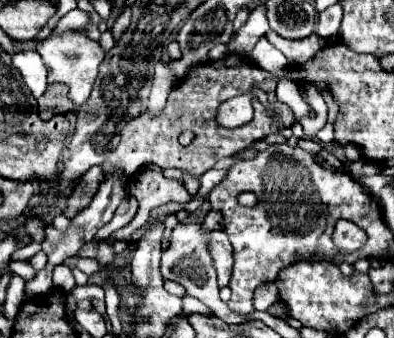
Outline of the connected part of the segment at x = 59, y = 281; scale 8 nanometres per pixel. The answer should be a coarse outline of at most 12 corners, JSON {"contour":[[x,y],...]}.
{"contour":[[67,266],[53,268],[53,286],[69,292],[75,286]]}

